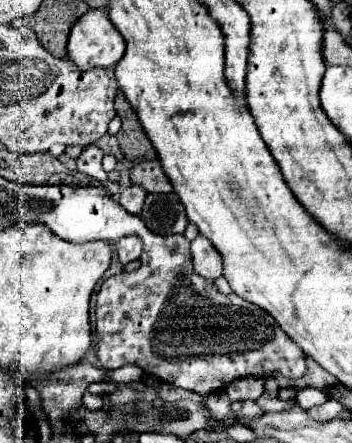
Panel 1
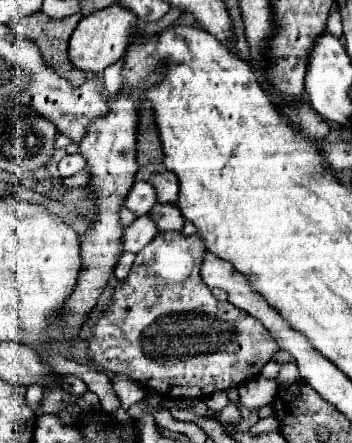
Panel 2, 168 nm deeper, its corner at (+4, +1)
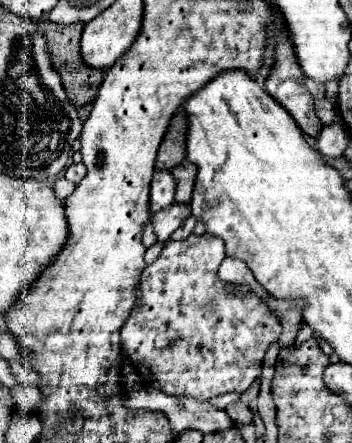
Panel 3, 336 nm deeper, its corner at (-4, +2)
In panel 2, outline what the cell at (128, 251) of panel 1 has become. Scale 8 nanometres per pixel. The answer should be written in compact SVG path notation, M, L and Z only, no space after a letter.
M144 215L138 217L132 225L128 225L124 229L124 251L130 253L138 253L140 249L144 249L144 245L148 245L148 241L152 241L152 237L156 237L158 229L156 223L152 221L152 215Z

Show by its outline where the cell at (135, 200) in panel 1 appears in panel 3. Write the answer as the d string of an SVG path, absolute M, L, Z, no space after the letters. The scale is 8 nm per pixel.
M156 170L150 184L150 214L174 202L174 180L168 170Z

